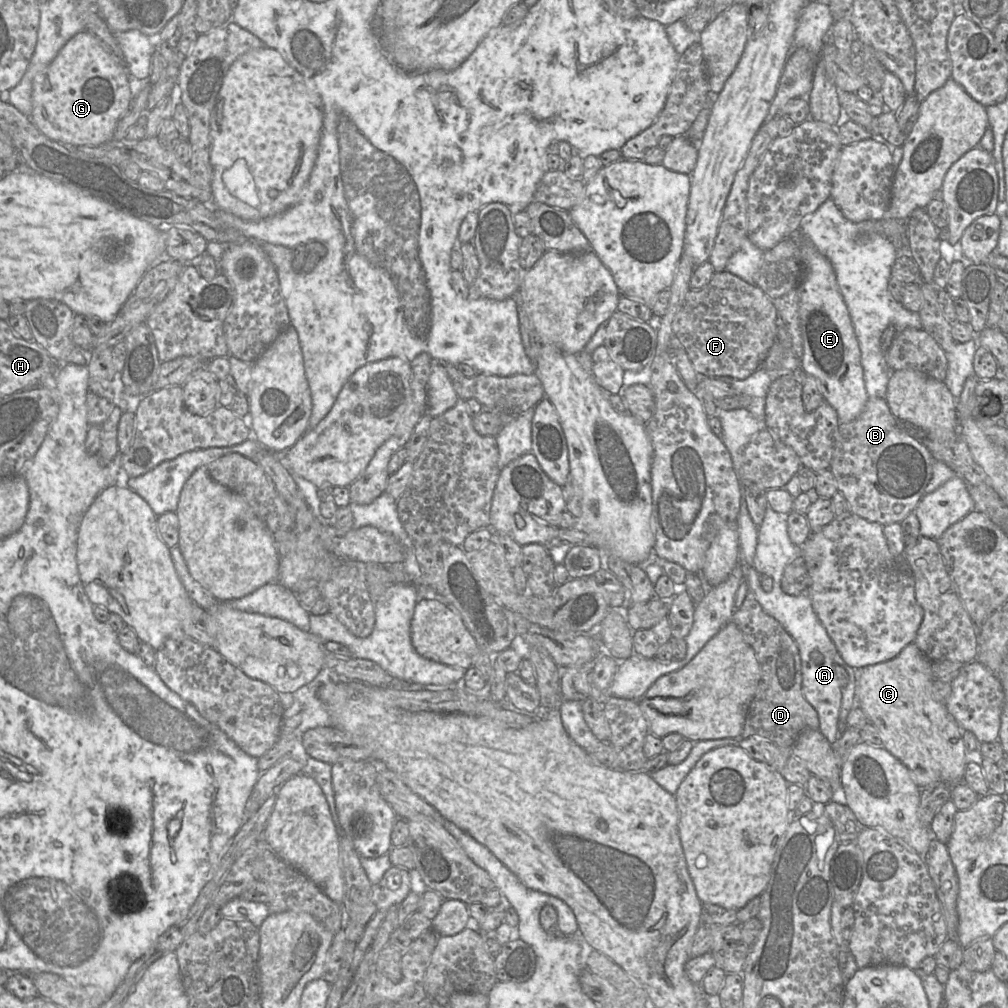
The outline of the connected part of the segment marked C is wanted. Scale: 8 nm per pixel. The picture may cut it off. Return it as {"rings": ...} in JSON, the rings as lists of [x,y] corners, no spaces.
{"rings":[[[912,642],[889,661],[855,669],[855,707],[860,707],[869,721],[878,729],[884,748],[907,767],[919,788],[937,781],[944,781],[951,785],[963,782],[967,763],[962,729],[948,712],[946,705],[932,697],[931,686],[934,677],[931,666],[932,662]]]}

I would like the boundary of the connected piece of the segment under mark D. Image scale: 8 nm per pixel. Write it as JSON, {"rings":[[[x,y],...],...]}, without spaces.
{"rings":[[[750,589],[742,605],[733,612],[730,621],[737,625],[744,640],[753,648],[761,669],[760,681],[739,739],[767,739],[782,750],[791,750],[801,732],[819,729],[818,714],[802,693],[798,646],[783,626],[763,610]]]}

